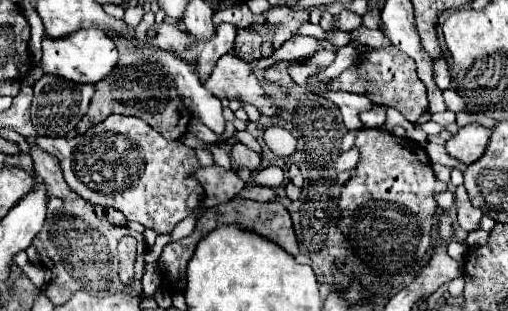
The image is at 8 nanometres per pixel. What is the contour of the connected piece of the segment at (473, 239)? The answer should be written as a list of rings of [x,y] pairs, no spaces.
[[[473,230],[473,232],[469,232],[469,236],[467,236],[467,244],[469,244],[471,248],[483,246],[483,244],[487,244],[487,240],[489,240],[489,232],[485,232],[485,230]]]

